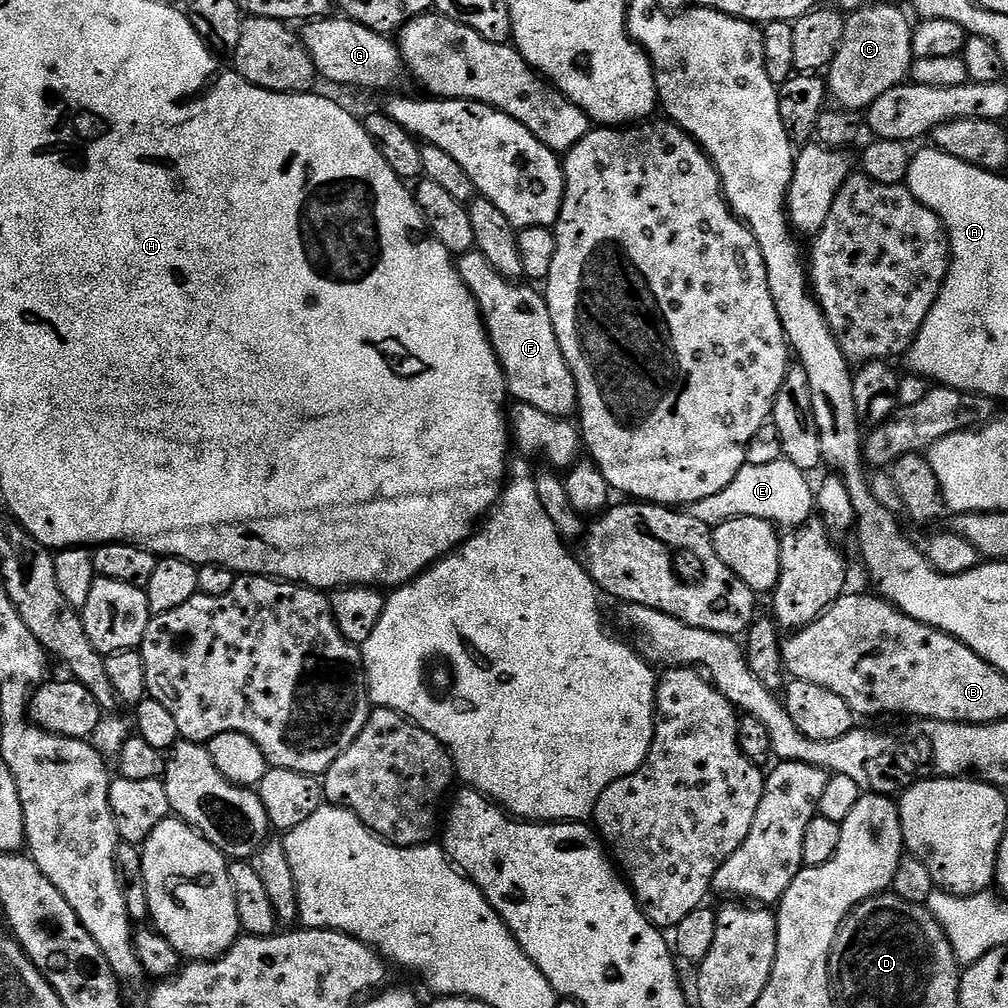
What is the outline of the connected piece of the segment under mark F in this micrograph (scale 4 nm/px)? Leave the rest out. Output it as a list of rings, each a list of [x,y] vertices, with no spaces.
[[[465,252],[459,257],[458,267],[462,282],[474,294],[488,332],[488,341],[504,371],[508,394],[544,414],[568,418],[577,411],[574,374],[558,346],[554,322],[550,318],[548,302],[539,291],[524,282],[513,282],[494,270],[481,252]]]

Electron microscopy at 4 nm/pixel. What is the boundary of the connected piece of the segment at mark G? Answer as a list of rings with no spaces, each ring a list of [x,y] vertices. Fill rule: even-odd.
[[[317,18],[303,25],[302,39],[321,81],[353,84],[356,88],[392,88],[402,76],[400,49],[395,39],[375,32],[356,20]]]

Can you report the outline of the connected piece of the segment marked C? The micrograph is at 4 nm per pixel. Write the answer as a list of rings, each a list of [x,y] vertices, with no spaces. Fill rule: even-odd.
[[[874,2],[845,19],[838,54],[826,72],[832,102],[843,111],[865,111],[887,90],[903,83],[912,67],[912,29],[907,16],[896,6]]]

